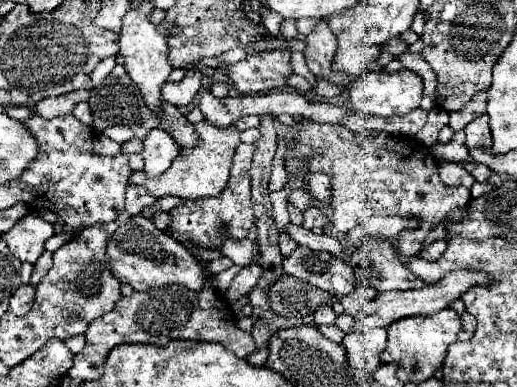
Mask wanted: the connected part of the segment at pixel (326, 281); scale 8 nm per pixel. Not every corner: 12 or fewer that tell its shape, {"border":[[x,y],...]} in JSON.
{"border":[[297,246],[283,270],[311,286],[345,296],[353,268],[327,252]]}

